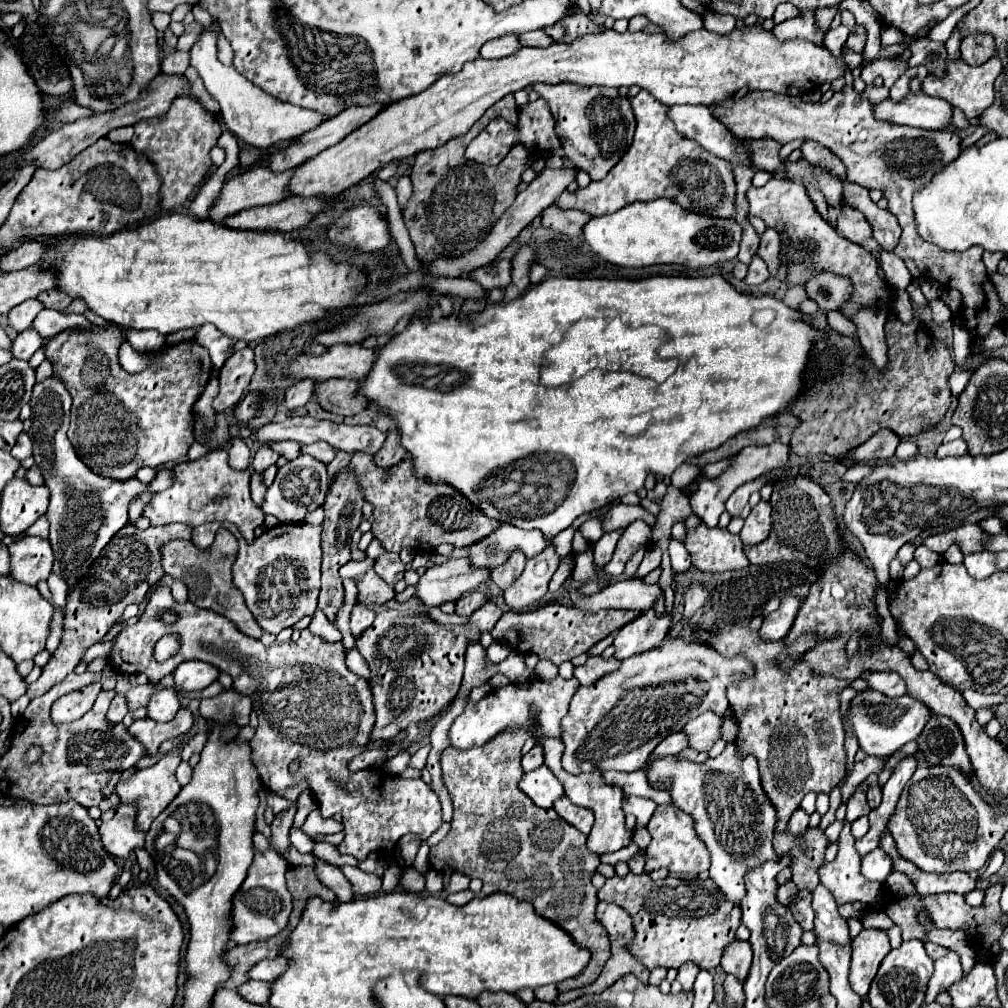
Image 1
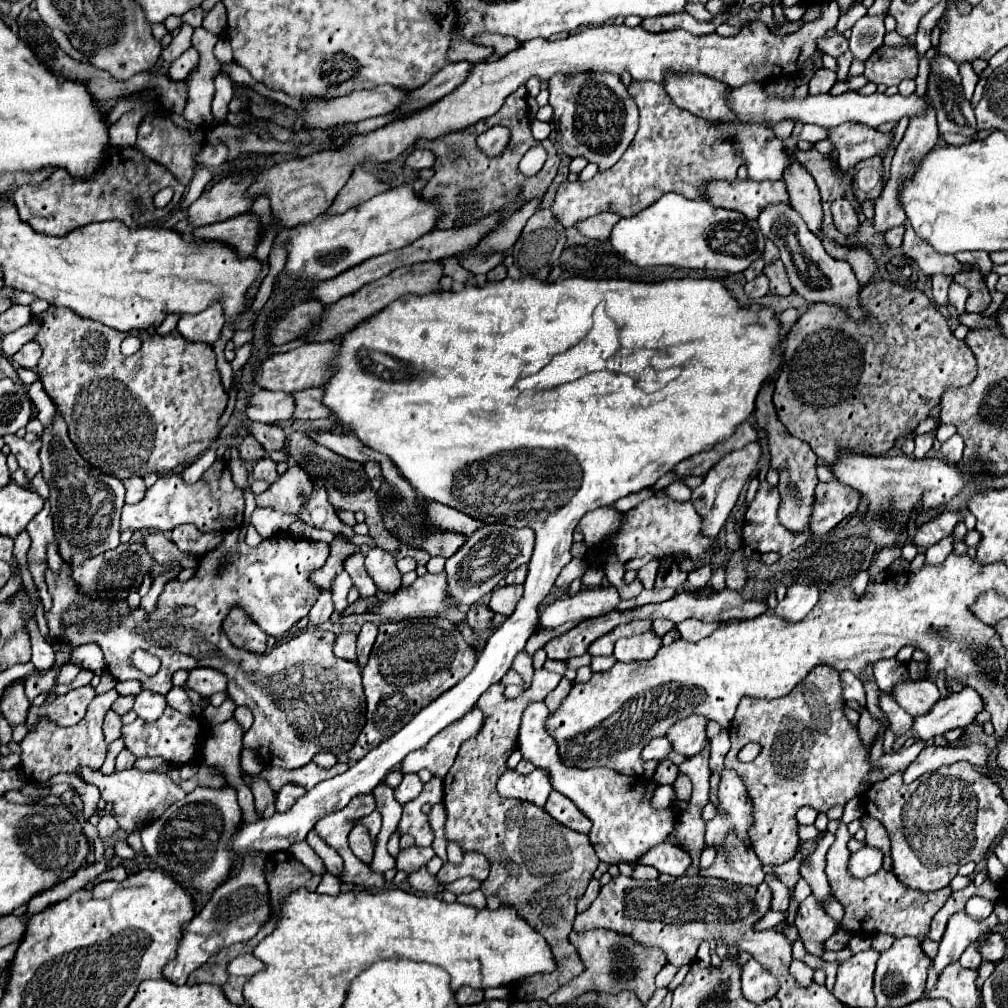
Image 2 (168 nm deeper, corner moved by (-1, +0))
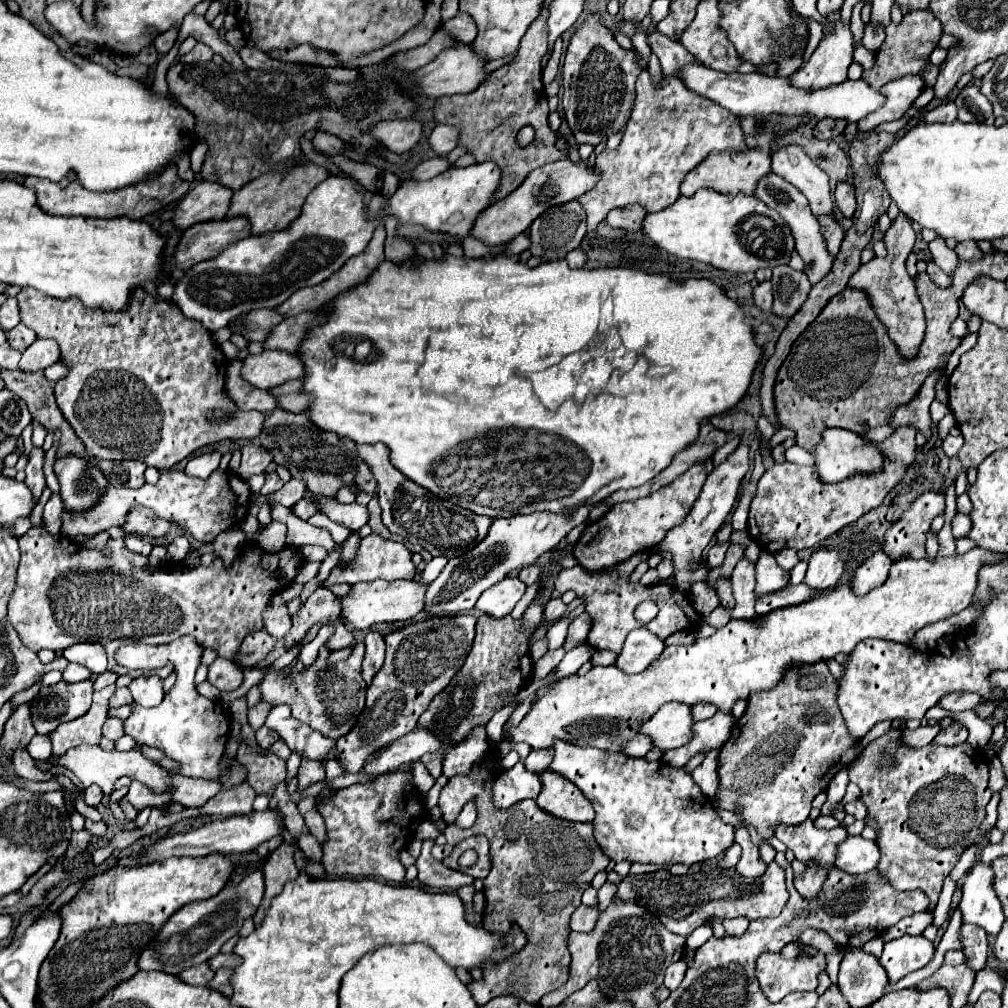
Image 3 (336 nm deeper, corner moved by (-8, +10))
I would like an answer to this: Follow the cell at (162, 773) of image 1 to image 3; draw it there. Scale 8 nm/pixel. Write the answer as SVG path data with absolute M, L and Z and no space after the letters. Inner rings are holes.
M79 746L79 748L71 748L67 754L63 754L59 758L59 766L71 770L77 776L77 780L83 784L83 788L87 788L91 784L99 784L105 796L111 796L115 792L115 782L119 778L127 776L131 780L139 780L141 784L145 784L155 794L169 794L173 802L179 802L185 808L203 806L221 788L221 784L217 780L187 778L187 776L181 776L179 772L171 772L167 768L161 768L155 762L143 758L143 754L139 750L129 750L129 752L113 750L113 752L105 752L101 746Z

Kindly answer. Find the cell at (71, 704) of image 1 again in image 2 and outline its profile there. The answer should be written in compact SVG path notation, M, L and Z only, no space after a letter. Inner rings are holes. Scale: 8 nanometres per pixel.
M82 686L78 690L70 690L64 696L58 696L50 704L32 706L30 714L28 714L28 722L26 722L28 730L40 718L48 718L48 720L52 720L58 726L74 726L74 724L78 724L84 718L86 708L88 708L92 698L94 698L94 688L92 686Z

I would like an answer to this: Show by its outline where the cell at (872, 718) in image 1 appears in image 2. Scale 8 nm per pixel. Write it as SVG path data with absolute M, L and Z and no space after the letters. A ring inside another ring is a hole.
M966 686L962 692L936 702L928 714L916 716L912 730L918 734L918 738L928 740L952 728L966 728L982 710L984 702L980 694Z

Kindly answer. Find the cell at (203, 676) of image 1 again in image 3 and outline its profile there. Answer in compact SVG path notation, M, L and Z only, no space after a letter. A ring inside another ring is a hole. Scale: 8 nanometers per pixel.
M217 658L211 666L209 666L209 676L207 680L223 690L223 692L229 692L229 690L235 690L239 688L239 684L243 682L243 670L231 662L231 660L223 660L223 658Z

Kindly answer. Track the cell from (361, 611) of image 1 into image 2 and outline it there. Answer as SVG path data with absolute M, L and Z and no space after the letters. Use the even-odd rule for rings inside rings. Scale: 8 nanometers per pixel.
M366 622L358 634L358 666L360 668L364 668L368 664L368 656L370 656L372 644L376 640L376 634L378 634L378 628L372 622Z

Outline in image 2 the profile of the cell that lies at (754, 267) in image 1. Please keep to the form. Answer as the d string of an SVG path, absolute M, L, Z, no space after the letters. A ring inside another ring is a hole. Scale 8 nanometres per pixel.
M760 274L760 276L754 278L752 282L748 282L748 284L744 286L744 290L746 290L746 296L748 296L748 298L758 300L758 298L762 298L762 296L768 294L768 278L766 278L764 274Z

